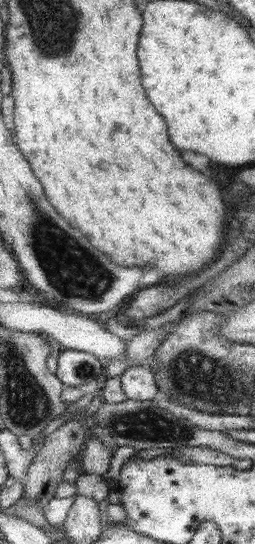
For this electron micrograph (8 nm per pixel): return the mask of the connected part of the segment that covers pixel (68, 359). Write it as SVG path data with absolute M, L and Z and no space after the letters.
M65 349L59 354L56 375L66 386L81 386L103 372L97 359L85 351Z

